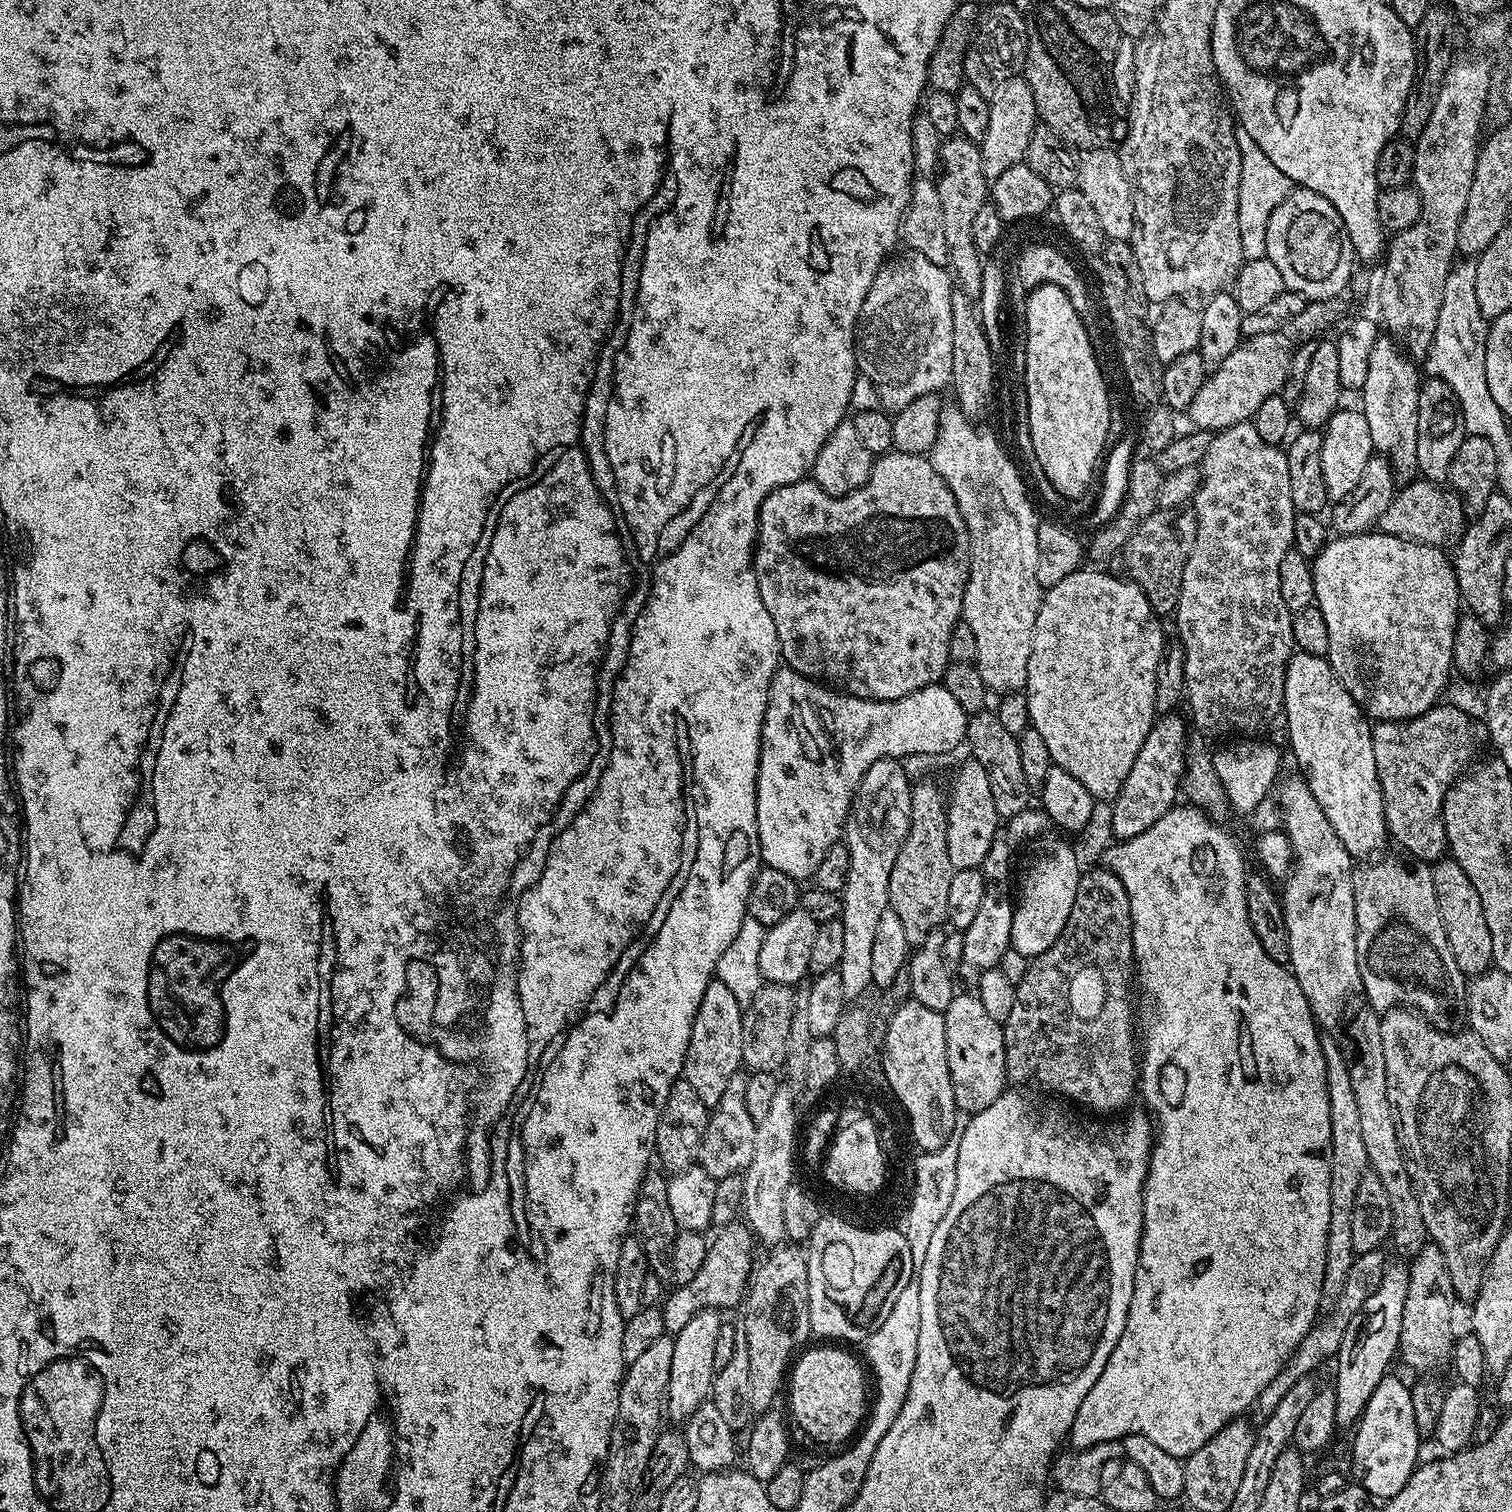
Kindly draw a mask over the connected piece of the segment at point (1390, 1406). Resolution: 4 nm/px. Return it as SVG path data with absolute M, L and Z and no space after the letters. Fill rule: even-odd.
M1389 1374L1378 1382L1378 1390L1370 1394L1366 1410L1360 1416L1360 1423L1355 1425L1356 1437L1352 1440L1352 1472L1350 1476L1360 1484L1369 1496L1383 1502L1394 1498L1410 1478L1420 1456L1422 1437L1414 1422L1411 1390L1395 1374Z

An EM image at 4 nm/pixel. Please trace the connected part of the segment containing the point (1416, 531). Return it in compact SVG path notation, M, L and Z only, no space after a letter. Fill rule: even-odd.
M1418 478L1409 481L1392 497L1386 513L1382 514L1379 531L1390 533L1392 536L1405 537L1421 544L1437 546L1455 546L1464 537L1466 519L1464 520L1465 505L1451 491L1443 492L1441 485L1436 482ZM1417 480L1416 482L1414 482ZM1464 507L1464 508L1463 508ZM1449 544L1449 545L1448 545Z

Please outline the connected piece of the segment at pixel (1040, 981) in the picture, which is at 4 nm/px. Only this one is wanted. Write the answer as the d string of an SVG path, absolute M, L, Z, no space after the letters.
M1108 867L1087 869L1086 876L1092 879L1092 888L1100 896L1081 894L1074 898L1074 910L1070 910L1070 918L1066 918L1066 926L1062 926L1062 934L1042 954L1031 957L1026 970L1026 978L1016 985L1014 1006L1010 1009L1010 1018L1003 1020L1004 1041L1006 1042L1006 1070L1009 1081L1016 1086L1024 1086L1027 1080L1033 1080L1045 1088L1043 1091L1057 1092L1092 1112L1116 1112L1128 1104L1128 1096L1136 1096L1138 1092L1138 1048L1132 1045L1132 1008L1128 1005L1128 979L1134 976L1134 957L1132 955L1132 911L1130 898L1126 896L1126 886L1118 883L1116 876Z

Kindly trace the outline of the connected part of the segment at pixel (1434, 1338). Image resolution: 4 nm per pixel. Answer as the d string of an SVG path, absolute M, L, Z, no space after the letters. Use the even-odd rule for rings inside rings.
M1427 1243L1416 1256L1411 1257L1406 1286L1406 1306L1402 1306L1402 1334L1399 1359L1405 1360L1416 1374L1436 1374L1439 1368L1453 1359L1452 1304L1456 1291L1446 1270L1446 1258L1434 1243Z

